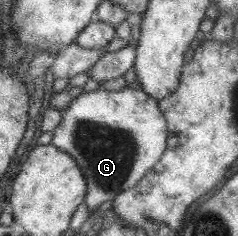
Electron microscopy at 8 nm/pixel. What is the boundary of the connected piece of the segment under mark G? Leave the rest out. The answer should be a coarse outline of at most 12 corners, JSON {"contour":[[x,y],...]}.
{"contour":[[139,85],[75,98],[51,142],[96,210],[161,161],[169,123]]}

